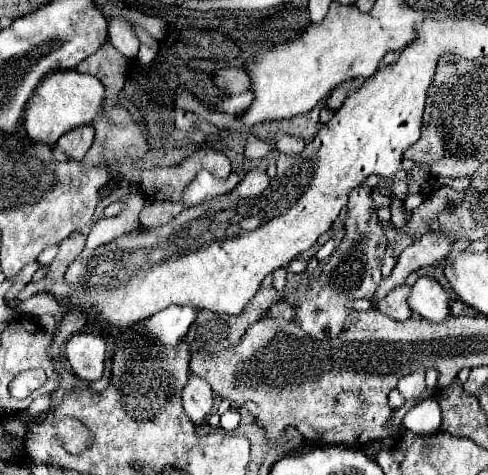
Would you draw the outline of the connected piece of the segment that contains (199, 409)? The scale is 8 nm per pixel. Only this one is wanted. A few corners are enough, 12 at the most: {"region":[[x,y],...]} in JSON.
{"region":[[189,375],[183,387],[183,409],[195,425],[213,407],[209,383]]}

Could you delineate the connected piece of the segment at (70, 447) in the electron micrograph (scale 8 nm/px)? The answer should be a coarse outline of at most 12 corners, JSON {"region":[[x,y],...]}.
{"region":[[57,421],[57,435],[69,453],[81,453],[93,441],[81,421]]}

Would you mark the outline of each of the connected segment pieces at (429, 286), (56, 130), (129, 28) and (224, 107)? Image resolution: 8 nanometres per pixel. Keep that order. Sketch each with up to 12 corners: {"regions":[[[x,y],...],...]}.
{"regions":[[[419,277],[409,307],[423,319],[441,323],[449,295],[433,277]],[[75,69],[49,73],[25,107],[27,135],[53,147],[91,125],[103,83]],[[125,19],[109,21],[109,41],[129,59],[137,55],[139,39]],[[253,93],[231,95],[217,103],[227,115],[243,115],[253,101]]]}

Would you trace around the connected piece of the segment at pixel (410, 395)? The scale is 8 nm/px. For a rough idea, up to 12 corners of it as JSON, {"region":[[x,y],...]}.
{"region":[[425,371],[409,373],[399,381],[405,401],[425,391]]}

